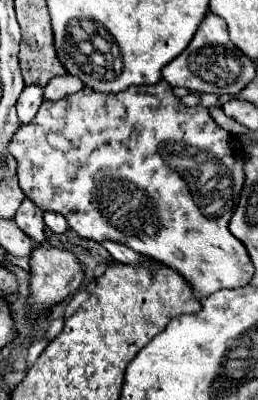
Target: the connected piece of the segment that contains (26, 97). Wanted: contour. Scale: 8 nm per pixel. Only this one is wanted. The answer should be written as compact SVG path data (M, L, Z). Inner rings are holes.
M25 86L19 100L17 100L17 114L19 114L19 122L27 124L31 122L33 114L39 110L43 102L43 88L41 86Z

